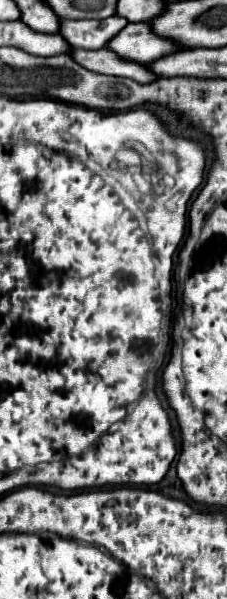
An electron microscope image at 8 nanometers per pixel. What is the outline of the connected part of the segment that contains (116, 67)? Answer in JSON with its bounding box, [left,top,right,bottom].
[70,47,154,83]

